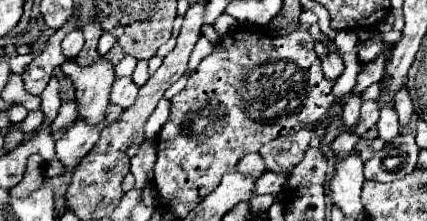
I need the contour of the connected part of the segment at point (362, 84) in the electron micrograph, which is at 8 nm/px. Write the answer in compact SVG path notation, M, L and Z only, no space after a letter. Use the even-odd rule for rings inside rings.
M384 43L382 53L380 53L374 61L362 65L362 69L360 69L360 73L358 73L358 79L356 79L354 93L360 95L360 93L364 93L372 83L378 83L378 79L382 79L382 73L384 73L384 61L386 61L386 51L388 51L390 47L392 47L390 43Z

